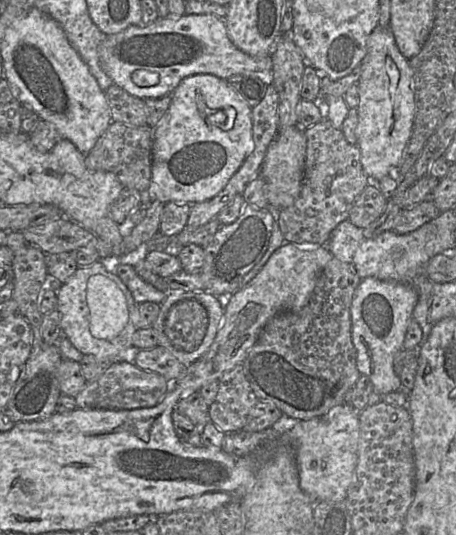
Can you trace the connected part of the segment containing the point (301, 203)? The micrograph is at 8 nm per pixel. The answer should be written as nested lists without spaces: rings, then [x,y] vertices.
[[[322,119],[304,131],[307,147],[301,191],[293,205],[278,211],[277,220],[286,242],[326,246],[335,228],[348,219],[355,201],[371,180],[363,170],[359,147],[347,141],[342,129],[337,129],[329,120]]]

